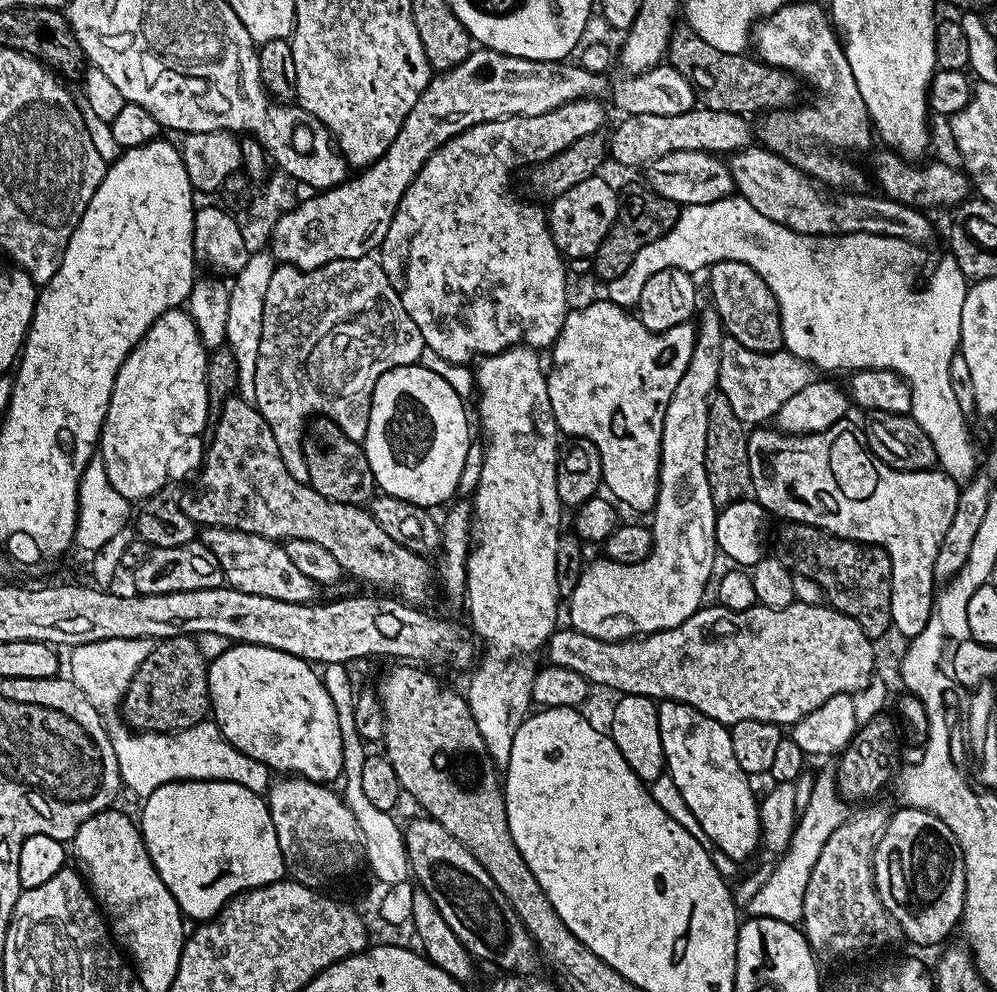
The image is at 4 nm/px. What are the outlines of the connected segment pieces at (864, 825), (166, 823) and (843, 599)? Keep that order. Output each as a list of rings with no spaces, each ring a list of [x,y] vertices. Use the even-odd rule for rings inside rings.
[[[870,808],[861,816],[853,815],[847,823],[834,830],[826,846],[822,846],[822,854],[818,854],[814,870],[810,870],[810,882],[806,882],[806,902],[802,921],[803,934],[817,957],[829,956],[830,959],[836,960],[839,956],[860,956],[871,948],[884,948],[896,939],[901,939],[898,922],[880,901],[872,869],[872,859],[884,833],[884,827],[888,825],[889,815],[889,809],[884,808]]]
[[[173,780],[170,784],[158,786],[150,795],[143,797],[142,804],[144,804],[144,809],[141,810],[140,816],[138,815],[138,827],[140,835],[144,837],[144,845],[150,854],[152,865],[158,870],[162,882],[166,882],[166,890],[170,890],[170,894],[174,894],[174,902],[178,902],[181,913],[189,921],[210,920],[224,909],[228,901],[233,900],[240,893],[249,892],[251,888],[261,888],[272,884],[285,875],[282,850],[278,846],[278,834],[274,834],[274,818],[270,818],[268,801],[261,793],[246,790],[246,786],[229,780]]]
[[[784,522],[781,525],[780,533],[774,536],[774,552],[792,573],[813,579],[823,590],[827,603],[842,614],[854,618],[854,622],[862,626],[864,633],[873,642],[890,632],[890,598],[894,591],[894,577],[892,559],[885,548],[835,536],[833,532],[815,528],[813,524]]]

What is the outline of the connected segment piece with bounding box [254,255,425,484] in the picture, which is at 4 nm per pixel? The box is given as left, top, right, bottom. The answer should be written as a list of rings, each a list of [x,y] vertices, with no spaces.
[[[367,255],[362,258],[335,260],[309,272],[295,268],[293,264],[277,263],[276,269],[270,274],[270,286],[266,289],[266,306],[262,306],[262,342],[258,342],[258,366],[254,370],[254,403],[262,414],[262,418],[266,418],[270,430],[274,430],[274,442],[278,442],[278,454],[282,454],[282,462],[286,462],[286,470],[290,470],[290,474],[294,474],[294,478],[298,478],[300,484],[308,483],[308,471],[304,457],[304,433],[310,420],[310,400],[320,408],[330,408],[330,414],[334,414],[332,421],[351,440],[363,441],[370,422],[370,406],[372,405],[374,386],[378,386],[378,378],[382,378],[382,374],[386,374],[398,366],[417,363],[424,347],[424,339],[418,326],[414,326],[414,318],[410,318],[410,314],[406,314],[406,306],[402,306],[394,286],[390,286],[379,259]]]

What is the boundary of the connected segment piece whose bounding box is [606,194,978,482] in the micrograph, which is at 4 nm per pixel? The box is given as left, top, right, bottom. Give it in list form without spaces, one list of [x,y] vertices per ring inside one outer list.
[[[733,194],[722,198],[718,202],[689,204],[681,207],[678,222],[674,222],[672,229],[666,234],[662,234],[654,242],[650,242],[650,246],[642,246],[642,250],[638,250],[634,262],[630,262],[630,270],[625,270],[623,274],[618,274],[618,278],[607,281],[606,288],[608,288],[608,292],[606,292],[606,296],[607,299],[613,300],[618,306],[631,309],[640,301],[642,286],[646,286],[646,282],[650,282],[650,278],[654,278],[654,274],[658,274],[658,270],[677,268],[683,272],[696,274],[699,273],[699,268],[701,270],[707,269],[709,266],[717,264],[720,260],[733,260],[734,262],[742,262],[746,266],[750,266],[760,275],[762,282],[766,282],[766,286],[770,286],[770,290],[778,302],[780,321],[782,322],[782,334],[784,335],[784,348],[790,355],[802,358],[807,364],[815,365],[817,369],[825,368],[828,372],[840,372],[843,368],[848,368],[847,370],[885,368],[903,376],[912,391],[912,411],[910,415],[918,422],[920,429],[928,435],[930,442],[934,442],[934,454],[936,455],[937,465],[951,480],[967,482],[976,475],[978,460],[976,464],[976,452],[972,449],[972,436],[968,433],[969,417],[964,416],[961,407],[958,406],[957,396],[954,395],[953,391],[953,384],[950,383],[950,362],[956,353],[960,351],[962,307],[969,289],[968,279],[962,274],[957,260],[948,252],[944,254],[945,257],[933,270],[930,276],[930,283],[927,284],[926,288],[916,291],[916,275],[919,274],[920,267],[924,264],[924,251],[925,249],[921,245],[911,244],[910,241],[903,240],[900,237],[879,236],[878,234],[870,234],[869,232],[848,232],[845,236],[803,236],[786,226],[782,226],[778,222],[770,222],[770,218],[766,218],[766,214],[758,214],[758,210],[754,210],[754,206],[750,206],[750,202],[746,202],[744,196]]]

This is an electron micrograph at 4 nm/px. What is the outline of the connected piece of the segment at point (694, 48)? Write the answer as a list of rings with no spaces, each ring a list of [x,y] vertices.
[[[684,22],[677,23],[676,27],[672,29],[672,37],[668,43],[666,60],[667,63],[674,66],[674,70],[678,70],[678,74],[682,74],[682,78],[686,78],[692,83],[699,103],[710,110],[739,112],[741,114],[749,114],[748,112],[760,112],[759,114],[764,114],[777,110],[787,110],[799,101],[796,99],[800,96],[802,84],[792,73],[787,72],[784,68],[775,68],[774,66],[765,64],[763,60],[752,54],[717,50],[702,38],[698,38],[698,34],[693,28],[688,27],[687,23]]]

